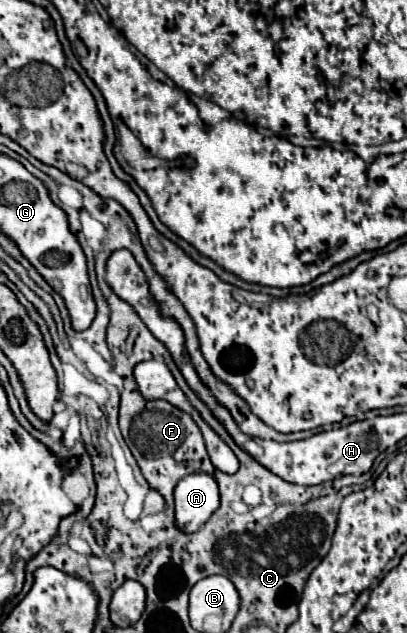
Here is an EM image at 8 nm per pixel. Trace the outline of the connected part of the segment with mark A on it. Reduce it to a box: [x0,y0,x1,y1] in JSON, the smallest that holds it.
[175,472,219,532]

